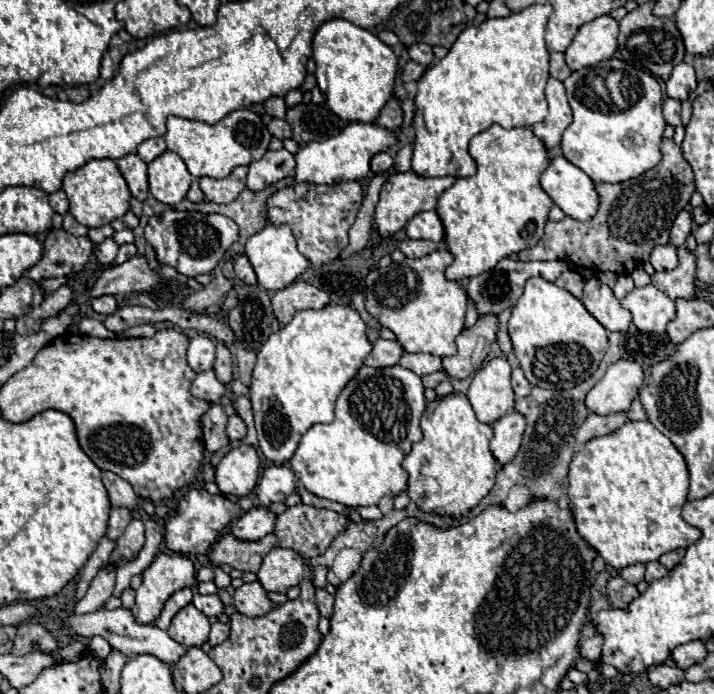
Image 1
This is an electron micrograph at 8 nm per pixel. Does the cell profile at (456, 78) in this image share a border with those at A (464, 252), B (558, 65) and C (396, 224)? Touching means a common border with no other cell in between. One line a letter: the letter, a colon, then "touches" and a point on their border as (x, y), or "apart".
A: touches (481, 132)
B: touches (548, 64)
C: touches (434, 176)

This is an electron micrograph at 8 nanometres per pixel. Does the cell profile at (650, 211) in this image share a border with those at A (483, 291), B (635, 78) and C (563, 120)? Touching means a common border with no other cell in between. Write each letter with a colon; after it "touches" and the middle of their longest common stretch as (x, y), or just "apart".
A: touches (538, 260)
B: touches (640, 174)
C: apart

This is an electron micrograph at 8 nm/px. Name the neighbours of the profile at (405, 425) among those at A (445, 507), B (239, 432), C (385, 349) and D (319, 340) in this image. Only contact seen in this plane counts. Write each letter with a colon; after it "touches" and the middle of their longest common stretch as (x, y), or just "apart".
A: touches (411, 447)
B: apart
C: touches (379, 368)
D: touches (322, 422)

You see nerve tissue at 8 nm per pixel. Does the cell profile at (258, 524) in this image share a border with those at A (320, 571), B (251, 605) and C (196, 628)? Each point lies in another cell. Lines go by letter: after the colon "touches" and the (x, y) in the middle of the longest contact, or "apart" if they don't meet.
A: apart
B: apart
C: apart

